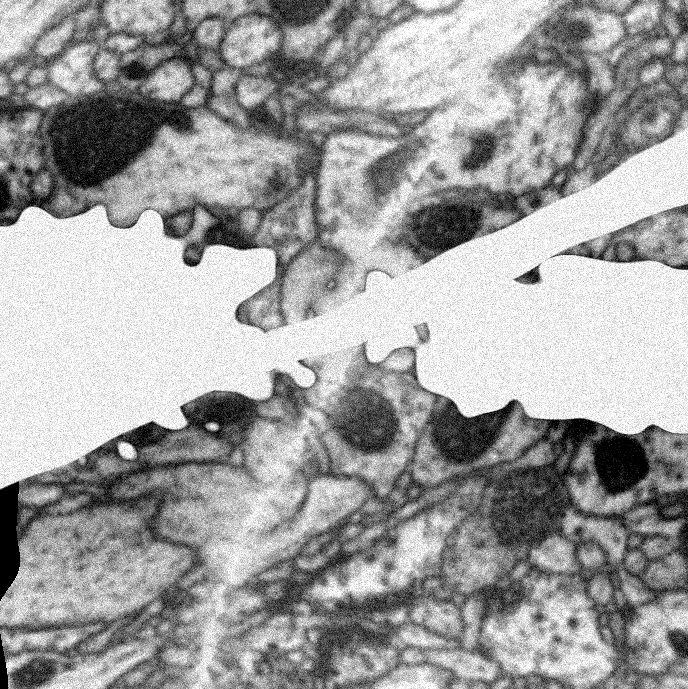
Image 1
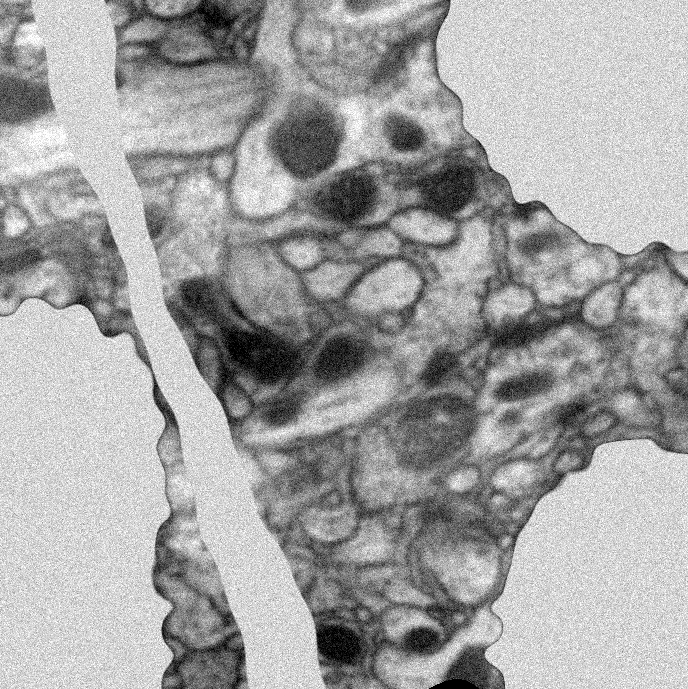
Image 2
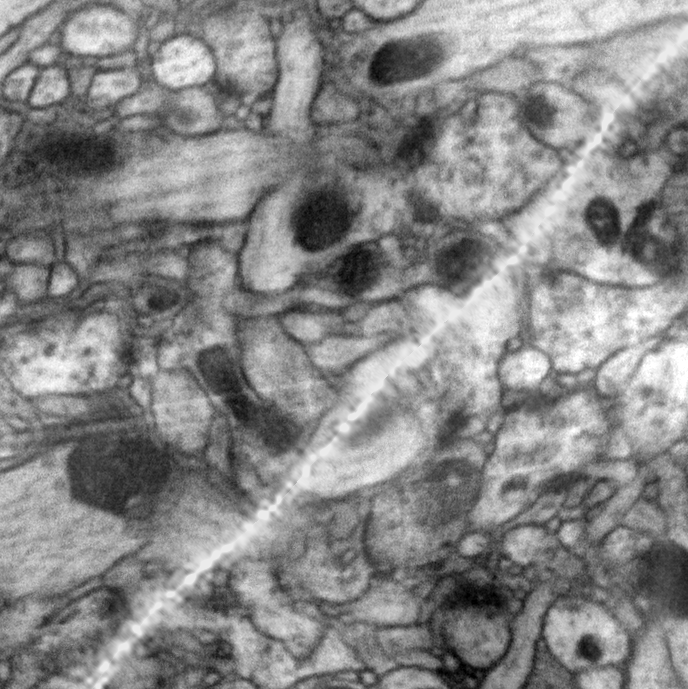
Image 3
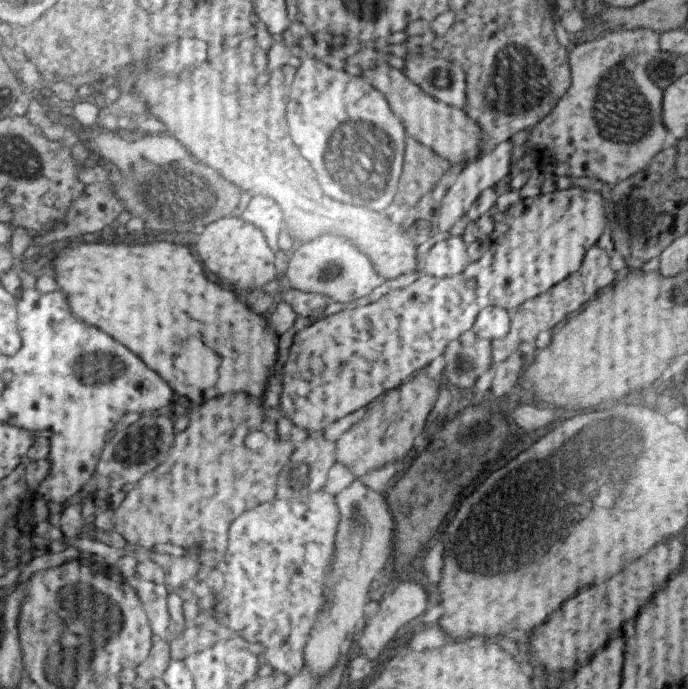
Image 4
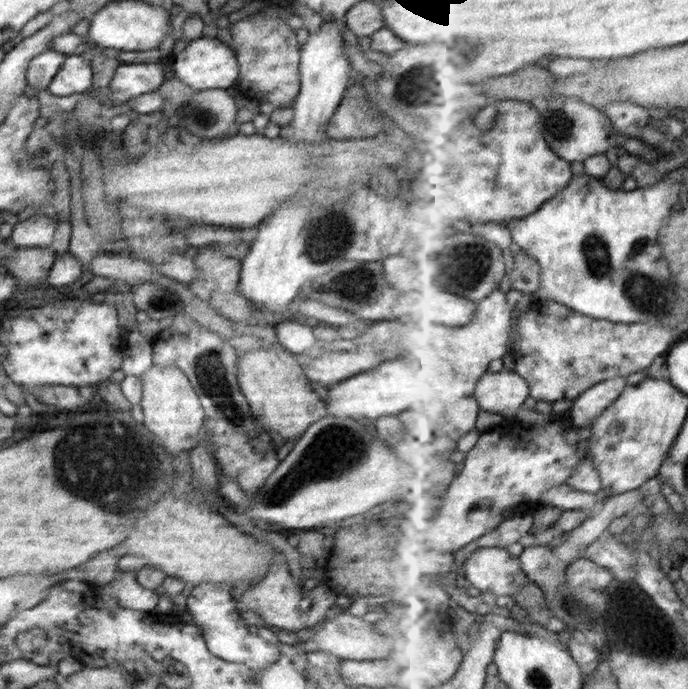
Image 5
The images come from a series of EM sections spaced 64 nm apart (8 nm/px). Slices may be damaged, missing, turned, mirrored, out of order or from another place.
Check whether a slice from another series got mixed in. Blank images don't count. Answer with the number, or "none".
4

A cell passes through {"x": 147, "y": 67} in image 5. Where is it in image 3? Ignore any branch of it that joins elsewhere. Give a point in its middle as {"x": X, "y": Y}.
{"x": 108, "y": 88}

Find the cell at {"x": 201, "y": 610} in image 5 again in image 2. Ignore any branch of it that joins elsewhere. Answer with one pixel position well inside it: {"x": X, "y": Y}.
{"x": 187, "y": 538}

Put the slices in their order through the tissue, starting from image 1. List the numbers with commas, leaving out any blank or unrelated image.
1, 2, 3, 5

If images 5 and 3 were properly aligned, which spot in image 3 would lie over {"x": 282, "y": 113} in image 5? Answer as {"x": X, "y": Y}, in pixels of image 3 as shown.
{"x": 262, "y": 103}

